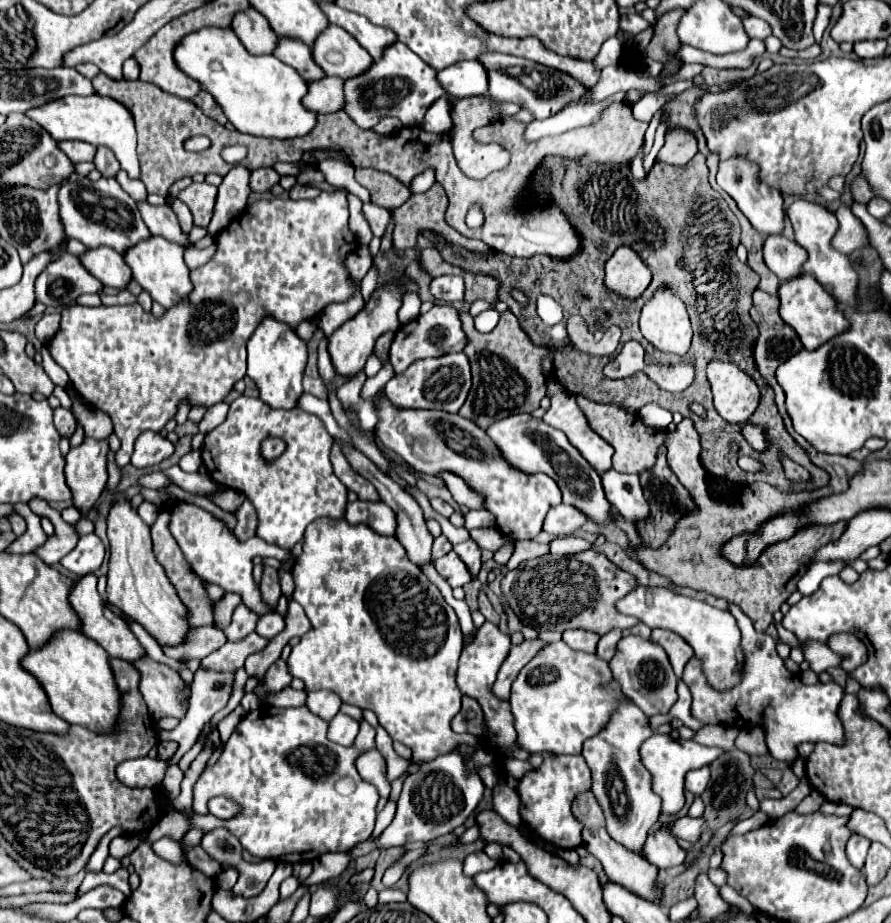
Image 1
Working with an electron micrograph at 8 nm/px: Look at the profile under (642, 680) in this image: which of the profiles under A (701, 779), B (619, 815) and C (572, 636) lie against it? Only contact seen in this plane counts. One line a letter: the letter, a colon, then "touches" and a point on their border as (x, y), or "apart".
A: apart
B: touches (638, 707)
C: apart

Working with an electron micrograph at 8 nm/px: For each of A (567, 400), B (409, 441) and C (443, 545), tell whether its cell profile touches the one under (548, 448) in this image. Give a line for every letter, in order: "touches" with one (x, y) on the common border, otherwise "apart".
A: touches (572, 445)
B: touches (523, 470)
C: apart

